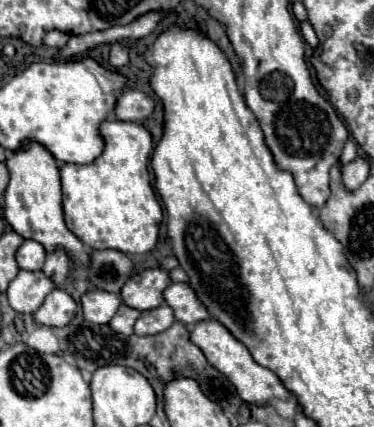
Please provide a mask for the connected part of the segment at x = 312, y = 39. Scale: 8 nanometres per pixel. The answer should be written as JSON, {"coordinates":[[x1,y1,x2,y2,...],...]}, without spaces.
{"coordinates":[[302,22,300,24,300,32,302,32,302,36,304,36,304,40,312,46,312,48,318,48,318,44,320,44,320,40,318,40,318,36,316,36,316,32,314,32,314,28,308,24,308,22]]}

